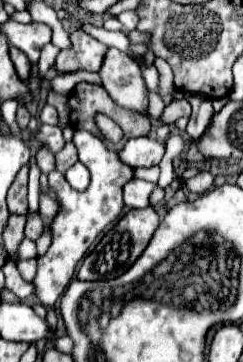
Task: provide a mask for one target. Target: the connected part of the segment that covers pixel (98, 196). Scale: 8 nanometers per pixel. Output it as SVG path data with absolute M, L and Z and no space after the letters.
M76 131L74 145L78 149L80 163L84 163L90 169L92 179L90 179L90 187L86 191L78 192L69 186L64 175L58 171L52 171L48 175L48 183L57 195L60 210L50 223L50 229L54 235L52 245L44 257L38 257L38 273L34 279L36 295L44 307L54 307L56 299L66 291L68 283L72 281L78 261L84 257L86 249L91 246L92 241L95 241L96 235L99 235L110 223L121 217L122 207L124 207L122 187L132 177L140 177L140 179L154 183L154 181L158 181L158 175L160 175L158 165L142 167L142 169L128 167L126 163L122 163L118 159L116 153L106 149L102 139L98 139L96 135L92 135L88 131Z

